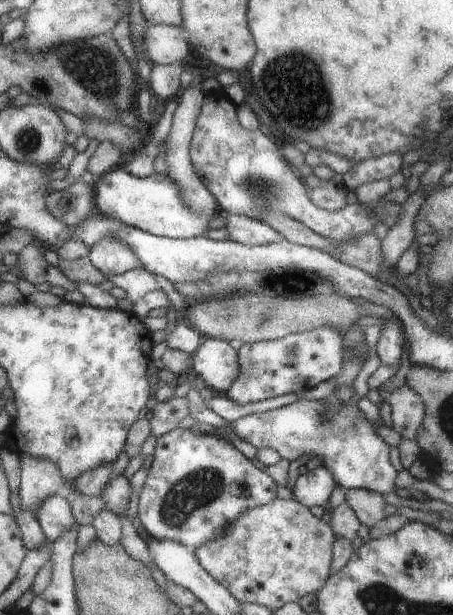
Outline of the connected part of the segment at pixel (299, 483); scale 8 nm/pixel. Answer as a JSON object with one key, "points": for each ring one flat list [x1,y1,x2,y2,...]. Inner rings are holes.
{"points":[[321,465,317,469,307,471,303,476,298,476,291,491,292,500,307,508,312,506,325,508,335,486,337,482,333,480,333,474]]}

